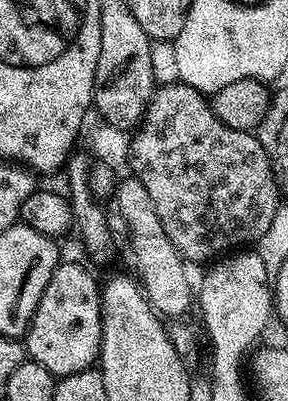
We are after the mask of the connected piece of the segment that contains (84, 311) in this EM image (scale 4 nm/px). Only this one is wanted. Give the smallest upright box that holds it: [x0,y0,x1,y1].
[23,263,101,378]

